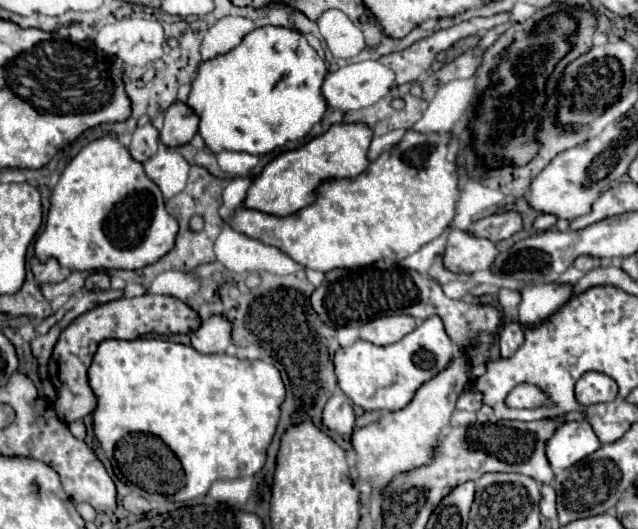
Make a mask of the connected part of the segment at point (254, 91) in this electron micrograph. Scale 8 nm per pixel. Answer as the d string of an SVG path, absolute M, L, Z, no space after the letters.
M262 26L246 34L240 46L236 46L228 54L200 64L198 76L192 82L192 92L186 104L200 118L198 134L214 154L222 150L246 152L256 156L268 154L290 140L304 138L310 132L310 128L322 120L326 104L320 86L326 72L328 68L324 60L316 54L316 50L306 42L306 38L300 32L282 26Z

